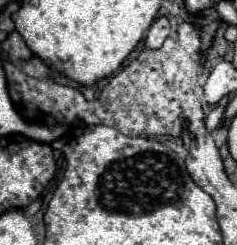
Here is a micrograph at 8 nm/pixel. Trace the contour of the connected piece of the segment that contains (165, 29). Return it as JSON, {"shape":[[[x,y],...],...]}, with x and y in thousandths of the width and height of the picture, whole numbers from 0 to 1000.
{"shape":[[[671,69],[654,78],[654,94],[637,102],[629,135],[620,135],[620,159],[612,159],[612,184],[620,200],[671,200],[688,184],[688,167],[713,151],[722,135],[722,94],[705,69]]]}

